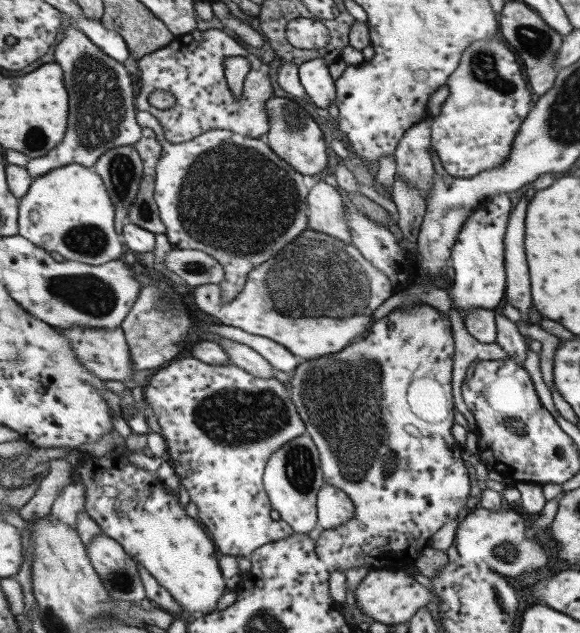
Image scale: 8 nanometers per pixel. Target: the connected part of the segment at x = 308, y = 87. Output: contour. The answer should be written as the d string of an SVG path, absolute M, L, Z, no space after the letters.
M314 59L299 66L299 76L307 95L322 112L330 103L336 104L338 87L324 59Z

